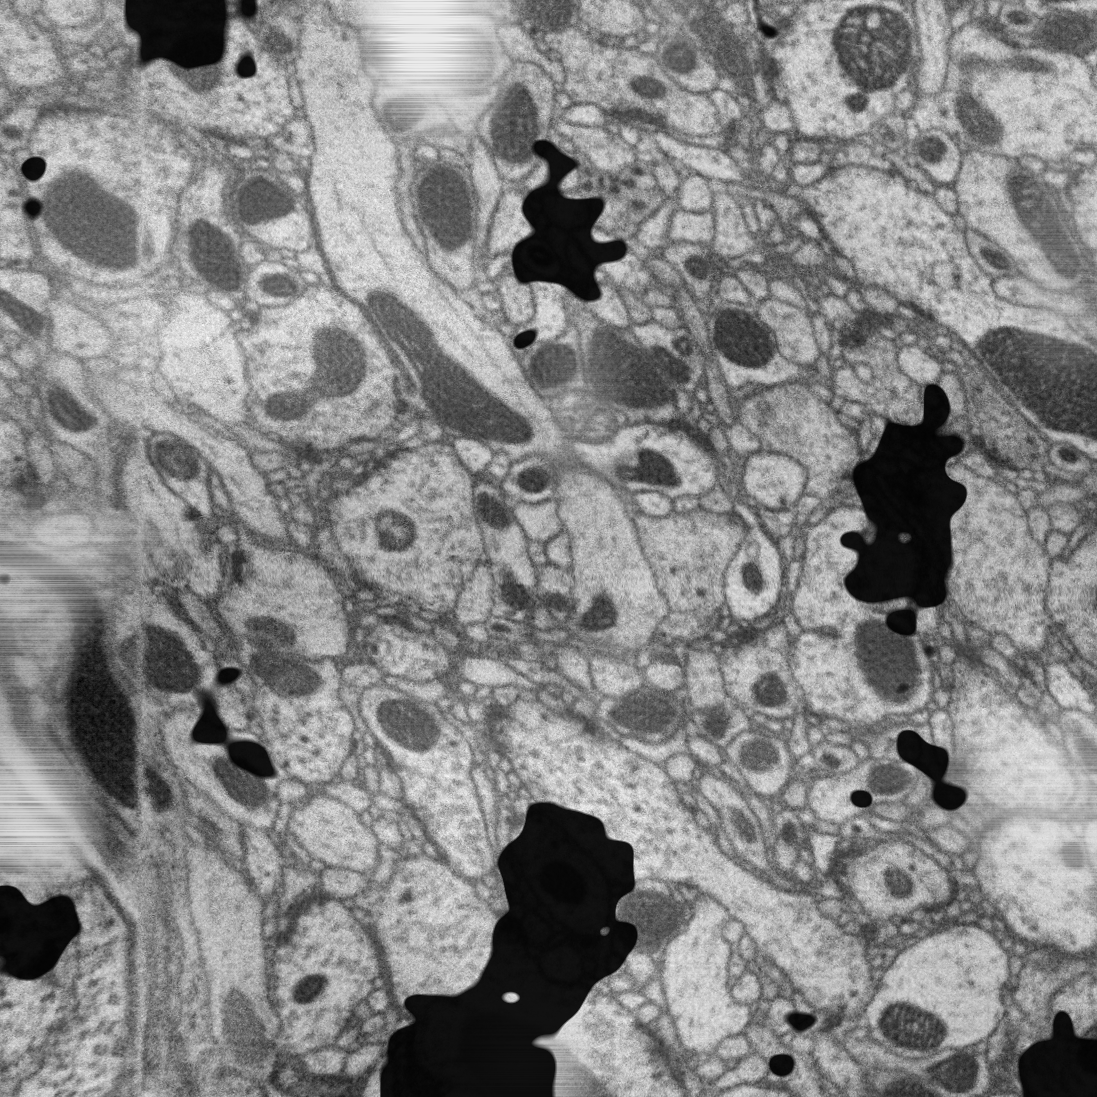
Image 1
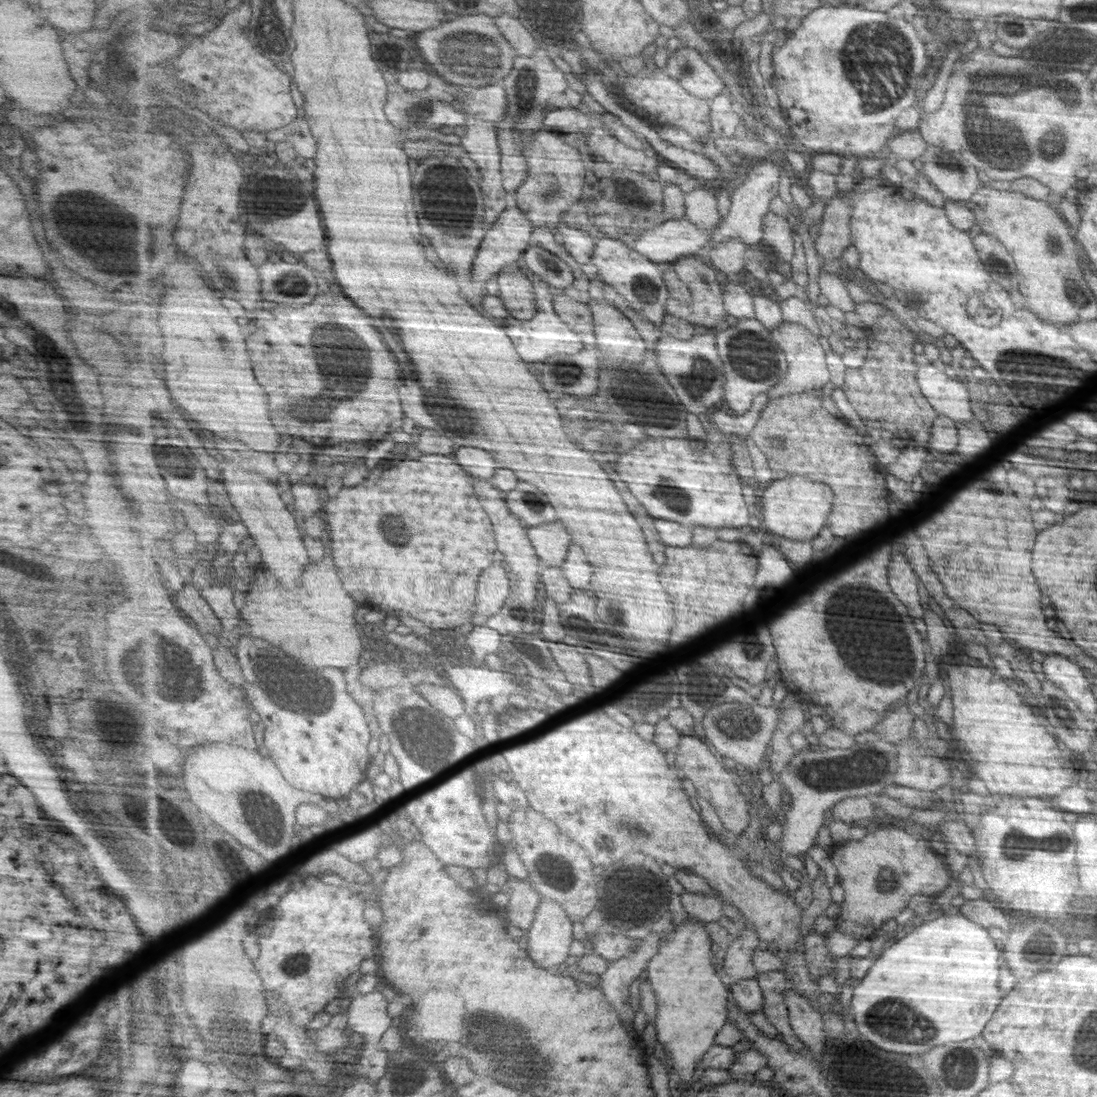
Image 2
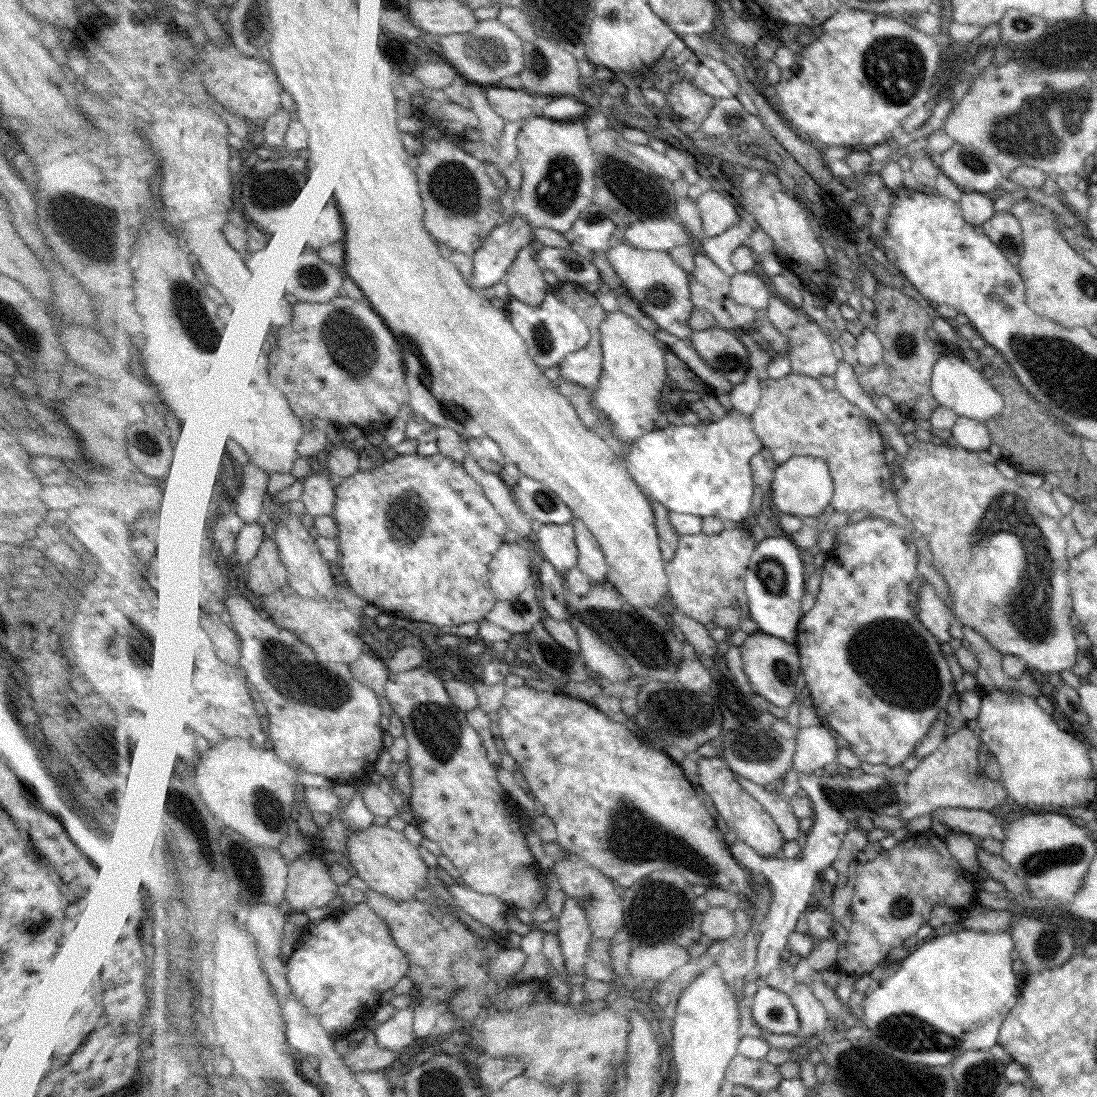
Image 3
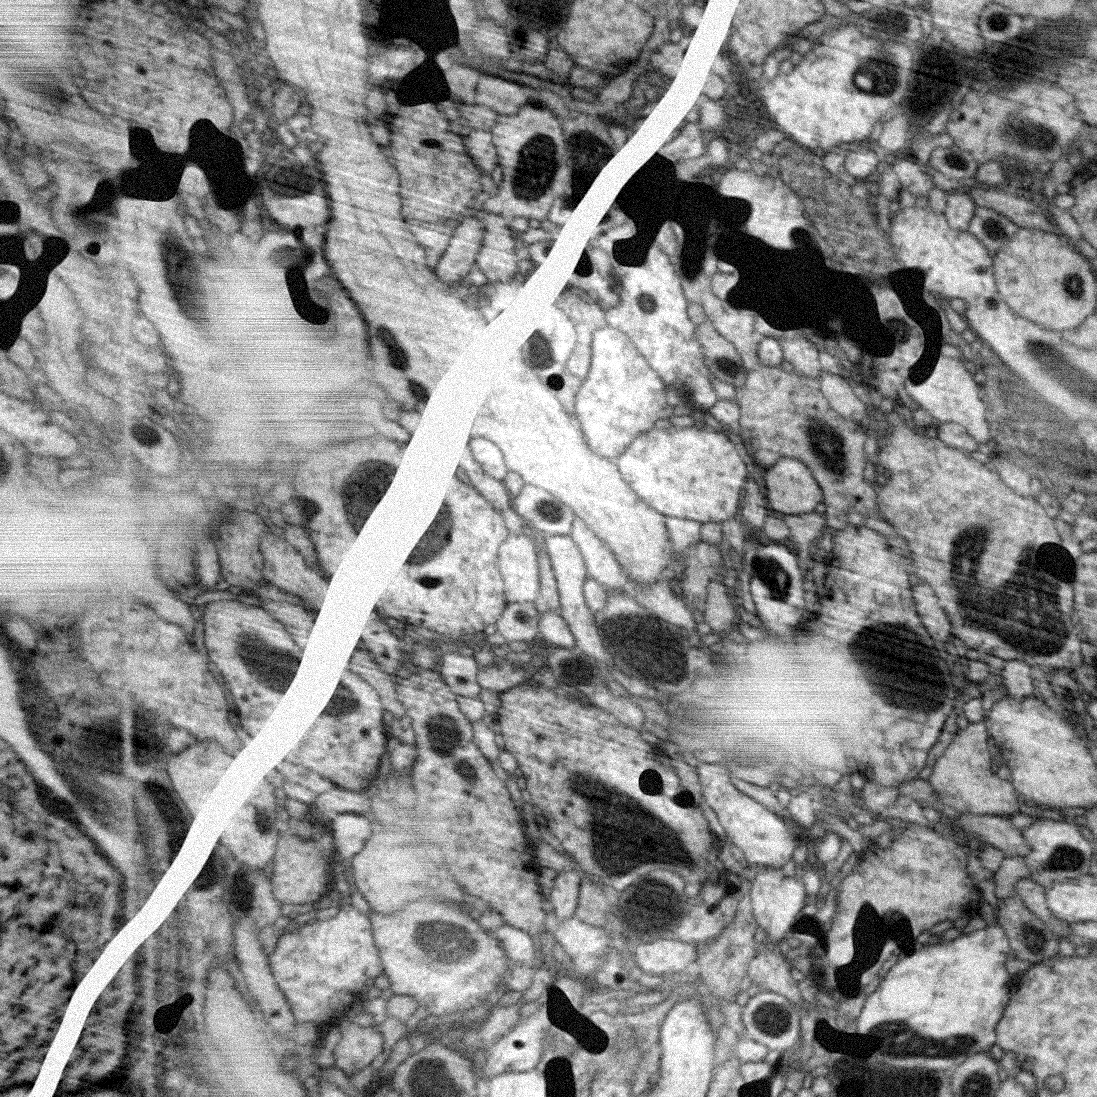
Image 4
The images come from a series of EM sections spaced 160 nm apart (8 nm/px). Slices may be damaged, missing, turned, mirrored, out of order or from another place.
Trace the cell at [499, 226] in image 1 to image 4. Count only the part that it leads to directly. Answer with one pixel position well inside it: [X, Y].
[463, 257]

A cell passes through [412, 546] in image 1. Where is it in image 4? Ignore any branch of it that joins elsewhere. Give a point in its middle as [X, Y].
[426, 547]

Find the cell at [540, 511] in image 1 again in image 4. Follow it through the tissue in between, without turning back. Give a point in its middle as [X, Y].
[572, 570]

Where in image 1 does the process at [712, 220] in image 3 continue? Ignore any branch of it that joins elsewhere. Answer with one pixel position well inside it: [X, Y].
[695, 194]

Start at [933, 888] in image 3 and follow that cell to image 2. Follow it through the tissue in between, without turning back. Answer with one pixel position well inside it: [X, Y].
[880, 876]

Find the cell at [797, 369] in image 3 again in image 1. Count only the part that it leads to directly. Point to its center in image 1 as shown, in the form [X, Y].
[795, 331]

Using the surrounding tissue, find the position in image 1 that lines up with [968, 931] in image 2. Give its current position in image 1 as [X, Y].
[973, 939]

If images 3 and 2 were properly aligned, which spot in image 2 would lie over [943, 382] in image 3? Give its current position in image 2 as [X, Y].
[936, 398]

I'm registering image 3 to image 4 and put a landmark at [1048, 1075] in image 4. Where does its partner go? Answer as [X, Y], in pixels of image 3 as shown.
[1049, 1070]

